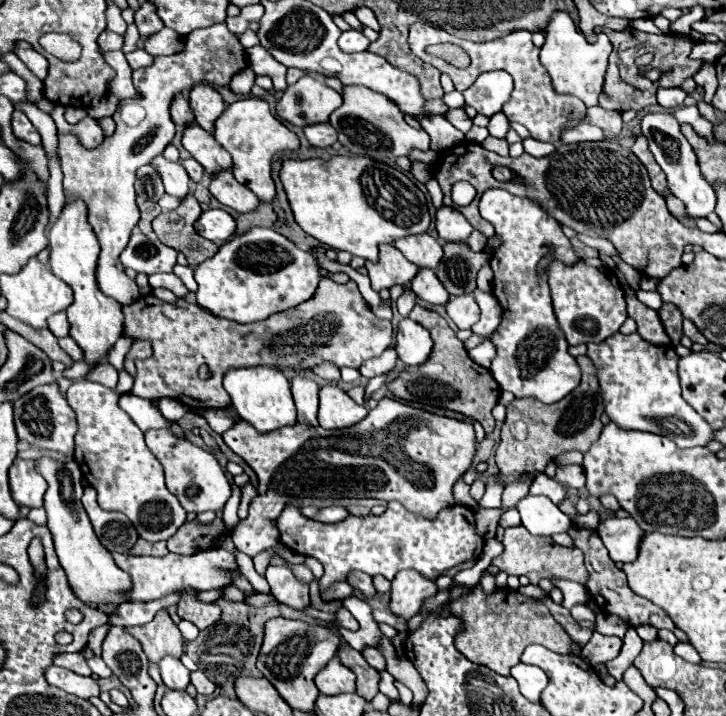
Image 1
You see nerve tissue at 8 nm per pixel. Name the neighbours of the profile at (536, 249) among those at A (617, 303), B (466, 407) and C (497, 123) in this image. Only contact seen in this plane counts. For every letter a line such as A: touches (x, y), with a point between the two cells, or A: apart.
A: touches (553, 308)
B: touches (494, 379)
C: apart

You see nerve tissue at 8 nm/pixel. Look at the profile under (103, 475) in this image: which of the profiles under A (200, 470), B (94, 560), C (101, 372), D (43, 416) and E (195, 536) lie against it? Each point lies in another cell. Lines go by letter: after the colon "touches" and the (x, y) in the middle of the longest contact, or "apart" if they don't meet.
A: touches (164, 473)
B: touches (78, 467)
C: touches (99, 383)
D: touches (76, 421)
E: touches (176, 530)

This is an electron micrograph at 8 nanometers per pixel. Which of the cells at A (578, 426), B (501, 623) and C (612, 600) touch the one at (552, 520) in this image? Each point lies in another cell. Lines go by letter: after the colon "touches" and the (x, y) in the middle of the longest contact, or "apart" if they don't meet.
A: touches (520, 498)
B: apart
C: touches (566, 515)

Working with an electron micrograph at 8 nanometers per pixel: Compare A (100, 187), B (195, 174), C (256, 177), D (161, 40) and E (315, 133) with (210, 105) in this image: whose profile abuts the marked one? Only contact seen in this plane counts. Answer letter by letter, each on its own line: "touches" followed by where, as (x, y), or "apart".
A: touches (202, 82)
B: apart
C: touches (217, 118)
D: apart
E: apart

